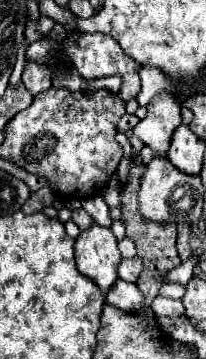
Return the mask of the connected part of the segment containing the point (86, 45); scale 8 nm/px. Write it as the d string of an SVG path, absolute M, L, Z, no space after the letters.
M81 32L79 36L75 36L75 40L71 40L63 49L63 54L67 60L71 62L73 68L77 68L77 72L81 74L81 78L85 82L93 82L97 78L103 76L113 76L113 74L121 74L123 76L123 85L120 89L120 98L123 102L129 102L131 98L135 98L139 94L139 74L137 74L137 64L133 58L129 58L127 54L123 54L119 42L115 42L115 38L111 38L109 34L87 34Z

